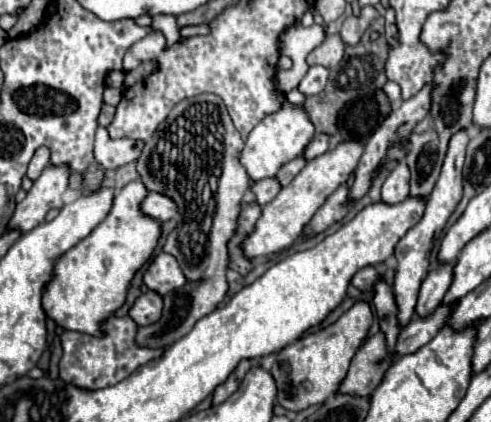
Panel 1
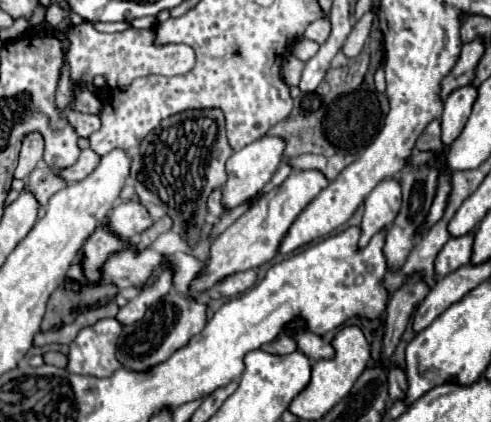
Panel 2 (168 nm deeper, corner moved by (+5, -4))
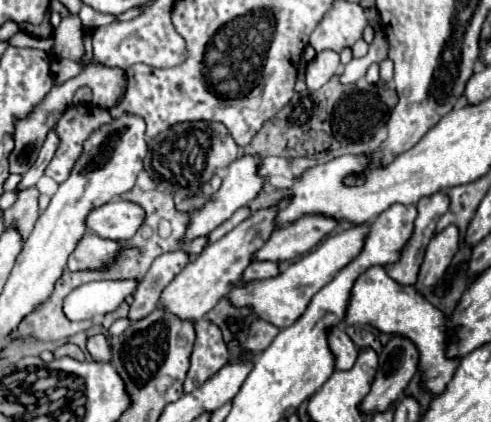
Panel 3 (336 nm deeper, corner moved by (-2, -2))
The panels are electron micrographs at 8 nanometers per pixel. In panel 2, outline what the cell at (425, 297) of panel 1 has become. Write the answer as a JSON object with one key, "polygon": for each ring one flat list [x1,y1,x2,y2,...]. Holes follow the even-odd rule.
{"polygon":[[461,236,461,238,451,238,445,248,441,248,437,260,435,260,435,276,433,280,441,280,445,274,455,272,457,268,469,264,471,258,471,244,473,236]]}

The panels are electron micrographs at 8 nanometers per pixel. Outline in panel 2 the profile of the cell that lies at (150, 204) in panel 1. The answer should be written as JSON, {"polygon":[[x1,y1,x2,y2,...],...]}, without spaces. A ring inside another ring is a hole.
{"polygon":[[127,202,127,204,119,204,117,208,111,210,107,224,113,232,117,232,121,238,129,240,135,234,145,232,147,228,153,226,153,218,147,210,145,204,141,202]]}

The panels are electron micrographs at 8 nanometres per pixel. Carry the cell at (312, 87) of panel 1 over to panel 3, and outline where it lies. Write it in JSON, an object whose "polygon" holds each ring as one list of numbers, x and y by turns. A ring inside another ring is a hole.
{"polygon":[[324,50,316,54,306,68,306,86,308,90,318,90,340,70,340,56,332,50]]}

